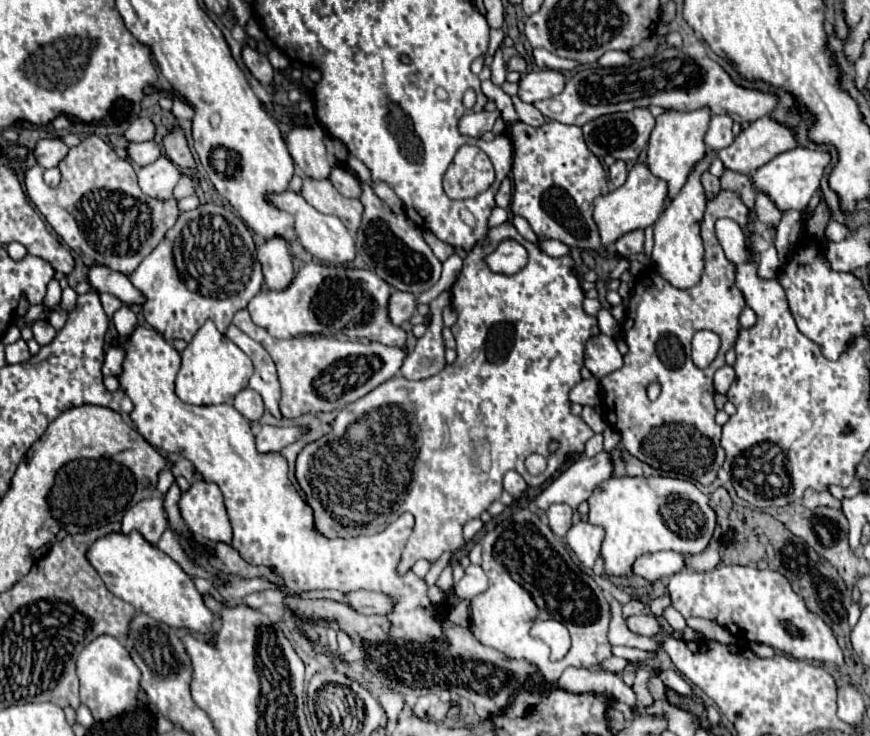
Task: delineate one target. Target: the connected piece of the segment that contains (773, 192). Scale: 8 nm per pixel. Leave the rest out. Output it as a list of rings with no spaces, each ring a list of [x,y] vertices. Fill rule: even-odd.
[[[795,147],[789,149],[777,157],[773,157],[769,163],[765,163],[763,167],[757,169],[757,173],[753,175],[753,185],[757,187],[757,191],[765,191],[781,211],[785,209],[805,209],[809,199],[813,197],[813,193],[819,189],[821,179],[825,169],[831,163],[831,153],[823,151],[823,149],[809,149],[809,147]]]

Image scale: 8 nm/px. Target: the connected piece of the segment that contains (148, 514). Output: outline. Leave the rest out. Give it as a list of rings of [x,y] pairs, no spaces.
[[[151,497],[135,503],[123,515],[123,533],[139,531],[149,543],[157,543],[167,529],[167,517],[163,511],[163,499]]]

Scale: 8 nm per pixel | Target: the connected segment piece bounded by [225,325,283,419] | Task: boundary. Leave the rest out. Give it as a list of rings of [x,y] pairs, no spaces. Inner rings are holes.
[[[235,325],[229,327],[229,331],[225,333],[255,365],[255,373],[249,379],[249,387],[255,389],[265,403],[265,409],[281,419],[281,411],[279,411],[279,399],[281,399],[281,385],[277,379],[277,369],[273,359],[269,357],[269,353],[253,339],[249,339],[249,335],[245,335],[243,331],[239,331]]]

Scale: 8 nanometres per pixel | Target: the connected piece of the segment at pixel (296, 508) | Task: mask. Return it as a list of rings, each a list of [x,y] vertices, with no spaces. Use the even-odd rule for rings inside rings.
[[[137,325],[131,335],[117,335],[111,345],[123,349],[123,371],[117,377],[121,383],[121,391],[133,401],[133,411],[129,415],[133,427],[155,447],[165,453],[179,453],[193,461],[195,469],[203,475],[205,481],[213,481],[219,485],[225,497],[225,507],[233,525],[233,547],[241,553],[247,563],[265,565],[275,569],[285,579],[285,587],[289,591],[313,591],[313,589],[339,589],[339,591],[383,591],[397,599],[397,607],[391,611],[391,637],[401,637],[407,641],[429,641],[433,637],[441,637],[441,627],[437,621],[439,611],[427,599],[427,585],[423,579],[415,577],[409,571],[405,577],[399,577],[395,567],[401,559],[405,543],[413,531],[415,519],[409,513],[403,513],[397,521],[393,521],[387,529],[369,537],[353,537],[353,539],[327,539],[311,529],[313,515],[307,507],[305,499],[295,491],[287,477],[287,461],[279,453],[261,455],[255,449],[255,437],[249,421],[233,407],[231,403],[223,405],[189,405],[183,403],[175,395],[175,375],[181,365],[179,353],[153,329]]]

